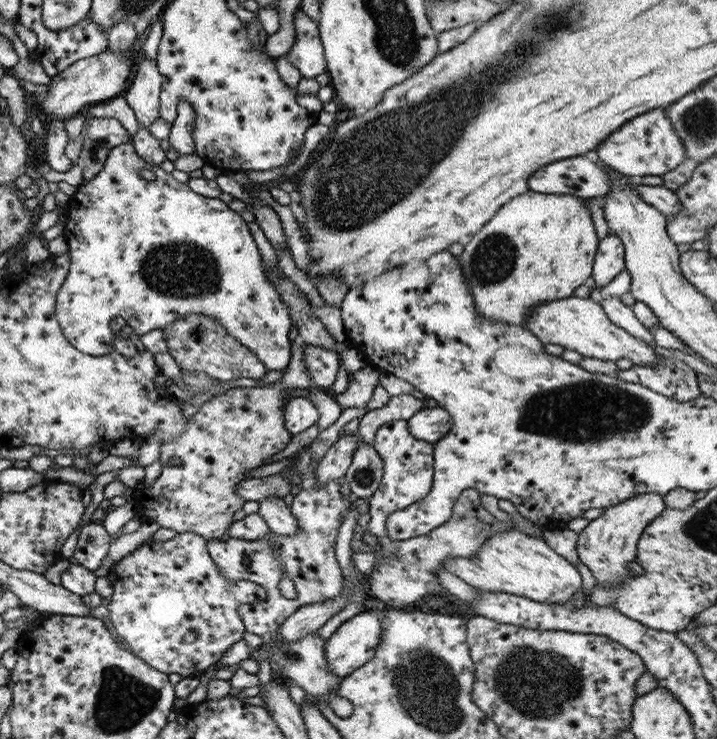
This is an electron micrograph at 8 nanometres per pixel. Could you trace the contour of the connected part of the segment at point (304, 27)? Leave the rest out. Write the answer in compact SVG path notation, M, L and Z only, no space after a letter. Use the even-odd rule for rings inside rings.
M301 8L293 12L292 23L295 40L287 52L287 58L298 69L301 78L315 78L317 74L326 72L318 23L309 20Z

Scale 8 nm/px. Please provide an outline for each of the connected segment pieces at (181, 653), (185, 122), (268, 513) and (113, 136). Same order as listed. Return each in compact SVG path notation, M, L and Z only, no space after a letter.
M188 532L177 533L175 536L165 541L141 543L139 547L135 548L131 553L127 553L127 555L123 556L123 558L119 559L119 561L113 565L113 568L106 574L106 579L110 583L111 588L113 588L111 599L106 605L109 615L105 622L112 625L110 629L114 630L117 636L125 641L125 644L127 644L127 651L133 657L139 658L141 661L145 662L145 665L148 665L158 672L167 675L179 674L182 678L197 675L205 671L209 666L215 665L216 662L221 659L223 652L225 652L231 644L243 639L243 633L246 630L244 629L241 619L239 619L237 606L241 606L241 604L254 604L261 602L261 600L265 600L265 589L263 589L262 586L251 581L227 579L225 575L221 575L217 566L215 566L211 558L209 558L207 552L207 539Z
M179 99L177 101L176 117L167 136L169 146L179 154L178 157L195 152L195 142L191 138L193 117L195 117L195 112L193 112L190 104L183 99Z
M275 496L259 500L256 513L266 522L270 532L280 536L293 536L295 530L299 530L297 519L291 515L288 502L285 498Z
M91 117L76 162L82 181L92 180L102 170L109 149L130 141L131 135L115 118Z

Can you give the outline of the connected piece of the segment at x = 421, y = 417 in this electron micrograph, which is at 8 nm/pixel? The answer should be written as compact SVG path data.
M439 406L422 408L406 421L407 430L413 438L429 443L437 443L443 439L452 425L449 413Z

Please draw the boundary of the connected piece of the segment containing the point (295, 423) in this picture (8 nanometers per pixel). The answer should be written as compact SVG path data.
M292 396L285 402L283 411L284 427L291 436L303 432L318 420L318 412L315 405L305 397Z

